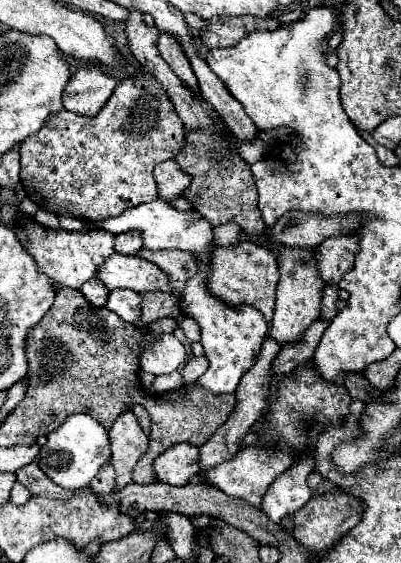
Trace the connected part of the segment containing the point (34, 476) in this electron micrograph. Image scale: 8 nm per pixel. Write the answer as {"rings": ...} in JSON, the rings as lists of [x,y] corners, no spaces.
{"rings":[[[35,462],[17,472],[17,482],[27,486],[27,490],[35,496],[45,496],[45,498],[55,498],[55,500],[65,500],[73,496],[71,490],[61,490],[57,484],[53,484]]]}

